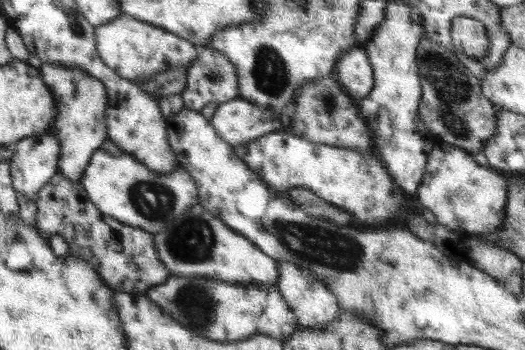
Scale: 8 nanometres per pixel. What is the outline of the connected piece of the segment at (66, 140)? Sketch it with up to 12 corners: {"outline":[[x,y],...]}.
{"outline":[[42,63],[58,104],[46,135],[58,172],[79,181],[107,141],[106,86],[78,67]]}

